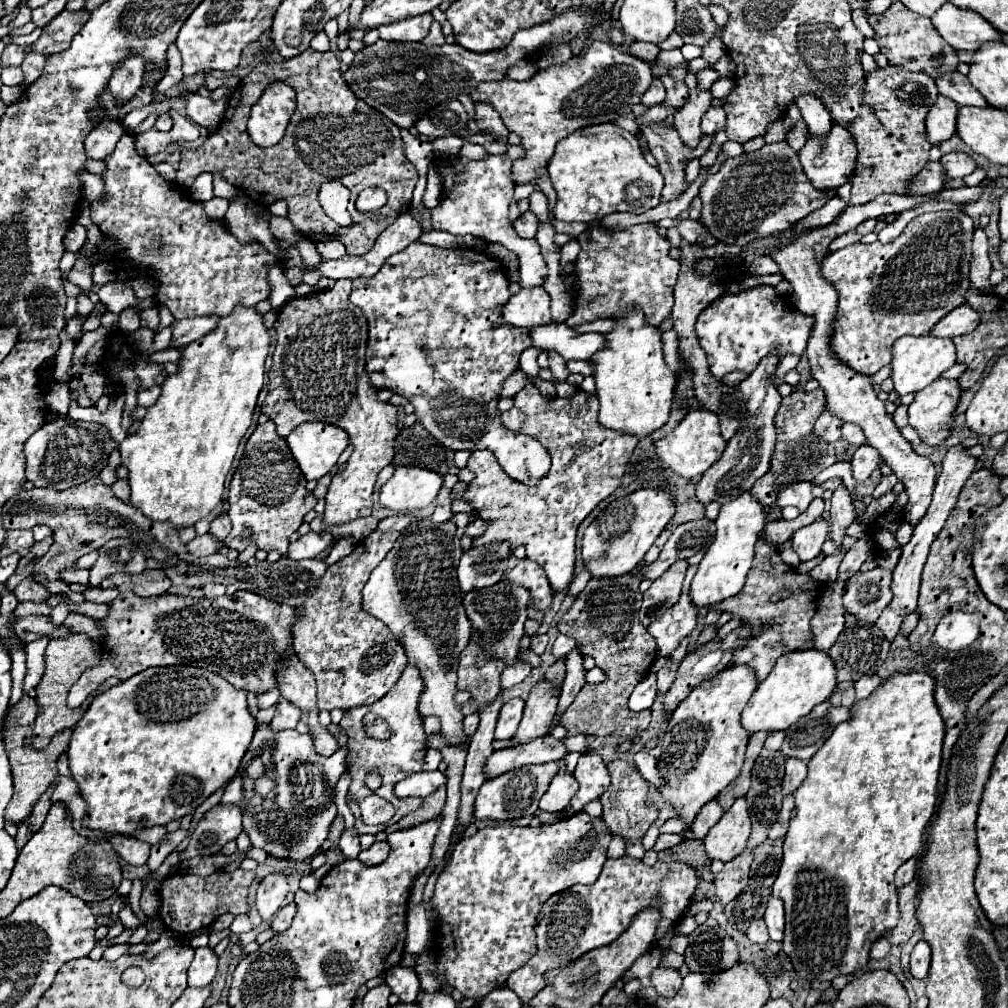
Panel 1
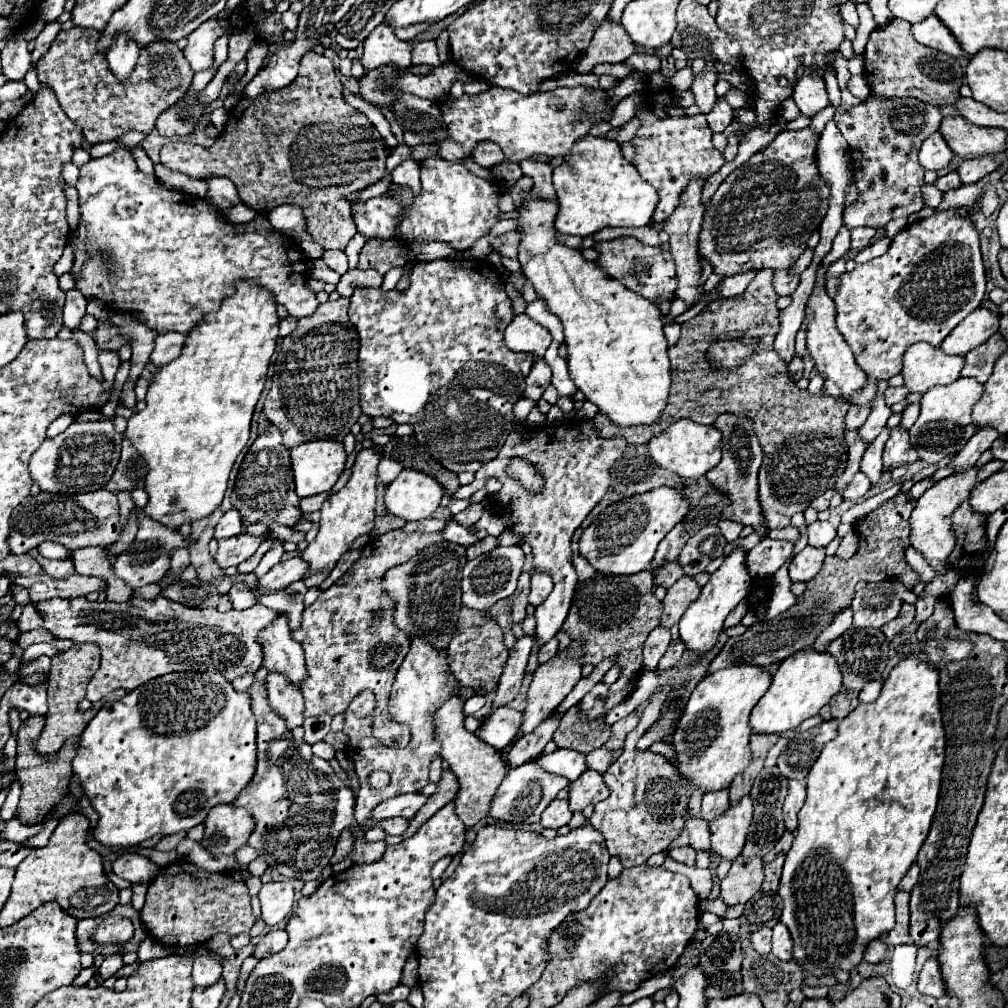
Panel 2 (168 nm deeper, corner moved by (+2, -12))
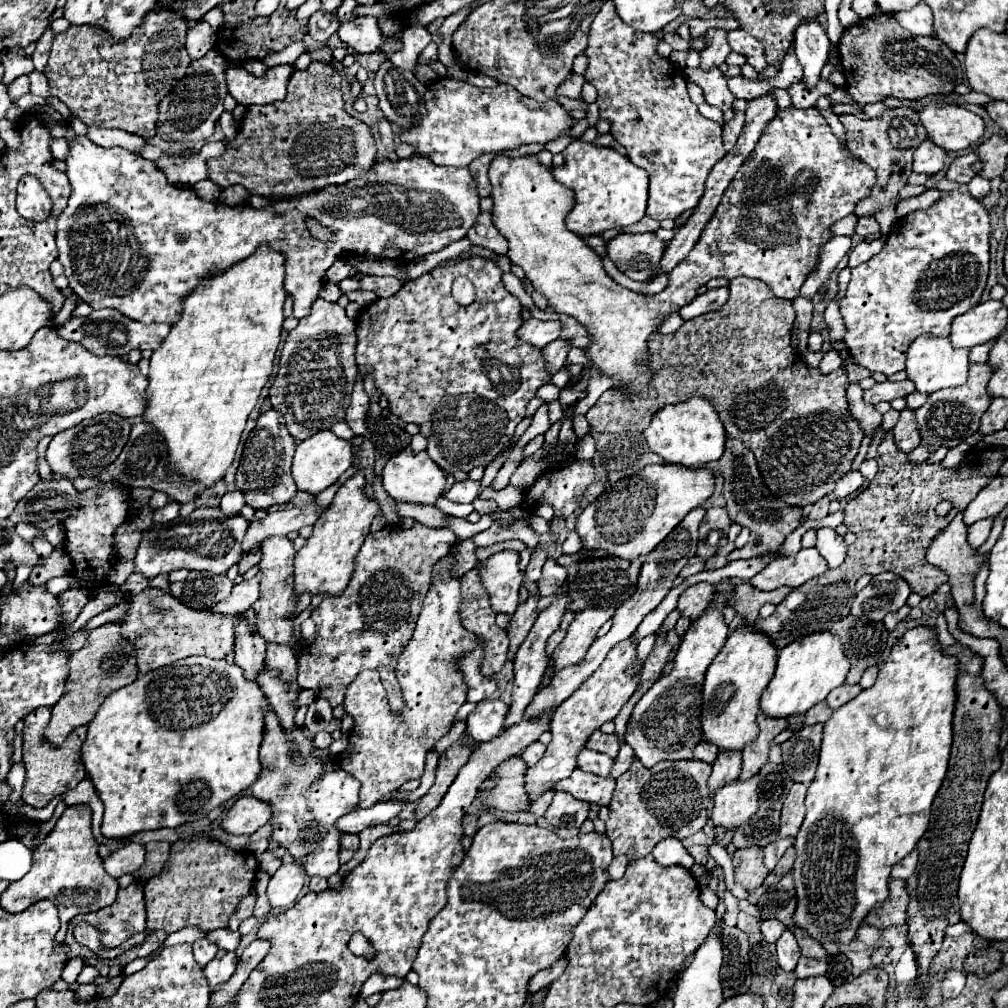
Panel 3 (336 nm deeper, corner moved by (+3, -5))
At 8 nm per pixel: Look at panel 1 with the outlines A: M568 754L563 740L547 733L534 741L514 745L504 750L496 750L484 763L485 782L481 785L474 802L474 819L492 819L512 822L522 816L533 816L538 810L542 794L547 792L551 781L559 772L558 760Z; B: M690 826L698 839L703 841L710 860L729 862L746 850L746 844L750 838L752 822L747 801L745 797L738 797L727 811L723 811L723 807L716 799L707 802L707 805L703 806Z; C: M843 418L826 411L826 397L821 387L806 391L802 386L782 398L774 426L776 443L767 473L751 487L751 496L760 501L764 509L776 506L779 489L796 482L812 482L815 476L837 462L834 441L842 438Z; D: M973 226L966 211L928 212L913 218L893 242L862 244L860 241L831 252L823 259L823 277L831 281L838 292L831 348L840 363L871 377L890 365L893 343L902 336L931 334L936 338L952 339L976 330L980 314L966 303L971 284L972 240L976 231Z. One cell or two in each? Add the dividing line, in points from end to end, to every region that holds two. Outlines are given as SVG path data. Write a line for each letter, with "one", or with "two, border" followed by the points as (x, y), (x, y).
A: two, border (557, 762), (550, 761), (523, 765), (486, 779)
B: two, border (724, 811), (721, 817), (706, 832), (703, 840)
C: two, border (826, 411), (814, 422), (813, 427), (815, 432), (824, 441), (832, 443)
D: two, border (965, 303), (961, 303), (947, 313), (929, 333)

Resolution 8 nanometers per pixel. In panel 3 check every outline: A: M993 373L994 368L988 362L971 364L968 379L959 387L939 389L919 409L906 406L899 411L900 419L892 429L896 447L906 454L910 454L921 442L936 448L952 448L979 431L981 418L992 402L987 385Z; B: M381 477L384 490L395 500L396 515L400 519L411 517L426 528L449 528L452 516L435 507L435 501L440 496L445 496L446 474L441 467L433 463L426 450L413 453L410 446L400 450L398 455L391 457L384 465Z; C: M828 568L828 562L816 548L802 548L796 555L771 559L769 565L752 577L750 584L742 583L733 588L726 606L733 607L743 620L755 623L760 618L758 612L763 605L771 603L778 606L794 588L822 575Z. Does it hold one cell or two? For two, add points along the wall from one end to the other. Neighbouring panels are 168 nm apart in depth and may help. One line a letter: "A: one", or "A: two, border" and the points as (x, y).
A: two, border (915, 410), (914, 415), (921, 441)
B: two, border (395, 500), (415, 502), (434, 504)
C: two, border (750, 584), (765, 591), (773, 590), (782, 585), (787, 585), (792, 589)

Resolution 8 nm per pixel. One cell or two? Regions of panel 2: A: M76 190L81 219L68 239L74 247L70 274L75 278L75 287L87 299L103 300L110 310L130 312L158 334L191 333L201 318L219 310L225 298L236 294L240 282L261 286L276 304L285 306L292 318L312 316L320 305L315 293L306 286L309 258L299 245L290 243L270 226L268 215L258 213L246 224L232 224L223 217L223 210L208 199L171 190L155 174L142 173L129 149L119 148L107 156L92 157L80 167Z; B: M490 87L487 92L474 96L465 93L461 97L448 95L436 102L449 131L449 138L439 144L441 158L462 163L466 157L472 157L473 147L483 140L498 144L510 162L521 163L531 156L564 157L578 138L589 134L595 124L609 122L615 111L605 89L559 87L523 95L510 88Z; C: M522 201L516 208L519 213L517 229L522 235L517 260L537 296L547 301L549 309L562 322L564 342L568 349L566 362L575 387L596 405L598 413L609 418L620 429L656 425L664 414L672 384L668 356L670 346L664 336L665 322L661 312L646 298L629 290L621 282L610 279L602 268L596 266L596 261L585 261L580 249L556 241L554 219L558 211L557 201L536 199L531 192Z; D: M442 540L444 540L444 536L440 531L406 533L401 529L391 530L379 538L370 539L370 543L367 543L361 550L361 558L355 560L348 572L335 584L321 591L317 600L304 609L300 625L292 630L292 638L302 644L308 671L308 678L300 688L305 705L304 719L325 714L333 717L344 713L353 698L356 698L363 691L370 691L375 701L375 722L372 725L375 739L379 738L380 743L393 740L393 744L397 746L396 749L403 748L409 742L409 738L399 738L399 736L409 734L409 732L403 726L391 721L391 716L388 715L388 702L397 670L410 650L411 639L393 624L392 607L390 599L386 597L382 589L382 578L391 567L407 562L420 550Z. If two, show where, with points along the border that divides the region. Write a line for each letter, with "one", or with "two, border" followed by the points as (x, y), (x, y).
A: one
B: one
C: one
D: one

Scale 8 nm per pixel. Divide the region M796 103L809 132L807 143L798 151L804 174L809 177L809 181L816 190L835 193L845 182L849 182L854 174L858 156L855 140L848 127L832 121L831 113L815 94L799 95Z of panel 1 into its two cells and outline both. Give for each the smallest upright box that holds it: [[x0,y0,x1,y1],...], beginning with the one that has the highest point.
[[796,93,832,137],[798,121,858,192]]

